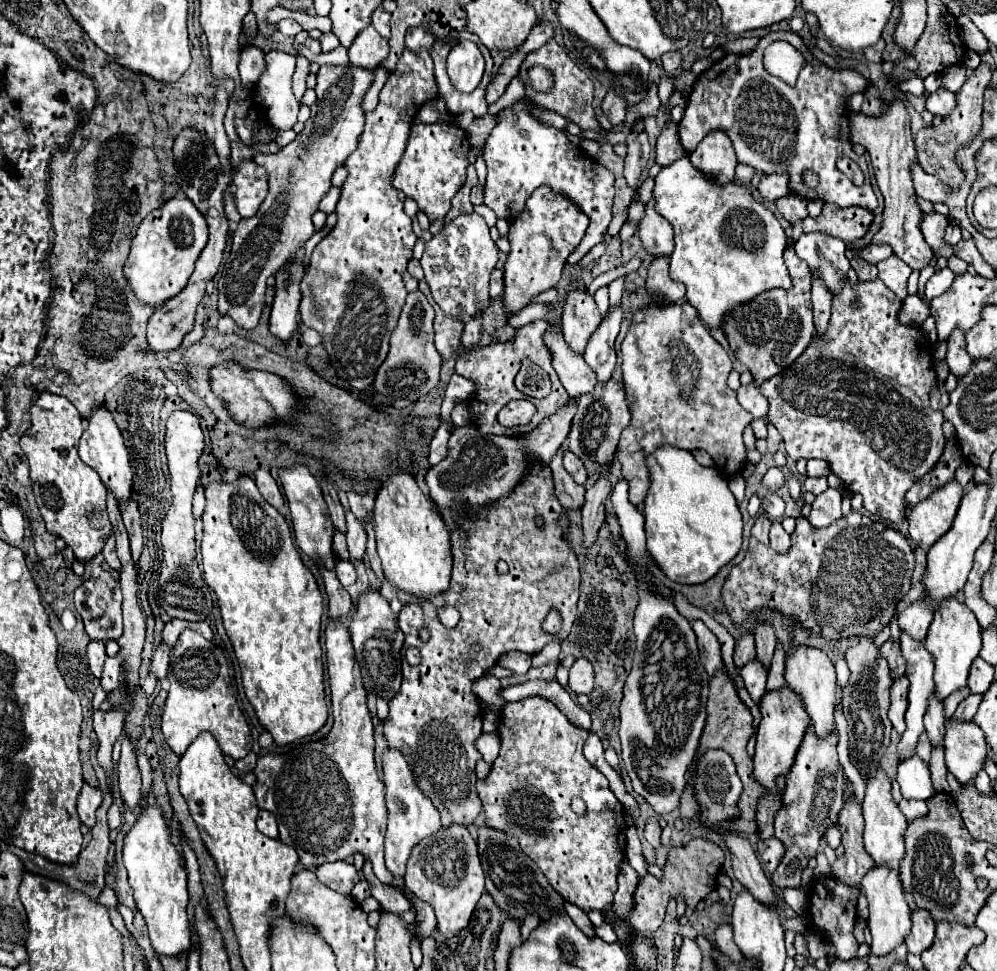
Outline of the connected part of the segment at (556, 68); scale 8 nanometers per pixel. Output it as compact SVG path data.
M553 38L543 44L541 48L533 50L527 54L523 66L519 68L519 78L527 78L527 68L533 66L533 64L543 64L543 66L549 66L555 74L555 88L549 92L549 94L539 94L535 92L529 84L525 86L525 92L527 96L531 96L531 102L537 104L537 106L543 106L547 110L553 110L561 116L565 116L567 120L575 122L581 130L593 130L593 132L601 132L601 124L597 122L595 118L595 112L593 112L593 82L591 78L569 58L569 54L563 50L563 46L559 46Z

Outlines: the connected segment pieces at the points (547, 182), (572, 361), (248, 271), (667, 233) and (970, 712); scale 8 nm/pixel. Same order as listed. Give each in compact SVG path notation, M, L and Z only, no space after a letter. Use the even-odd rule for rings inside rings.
M517 102L499 112L499 122L485 144L483 156L489 172L483 190L483 204L489 206L497 218L507 222L519 218L525 210L525 200L539 186L549 186L553 192L567 196L567 200L587 214L589 228L581 244L569 254L567 264L577 264L607 234L607 226L613 218L611 206L615 194L615 174L569 140L567 130L545 126L533 118L525 102Z
M553 324L553 328L543 336L543 340L553 354L553 368L557 370L559 380L567 390L569 398L577 400L579 396L589 394L597 384L595 372L585 364L581 354L567 350L567 344L561 334L561 324Z
M321 66L317 72L317 102L311 106L311 118L297 138L279 148L275 154L257 154L255 164L263 166L269 176L269 194L253 218L241 218L235 234L227 268L219 278L219 312L229 314L237 326L255 328L265 302L267 278L275 274L297 250L315 234L313 214L321 198L331 188L335 168L343 166L347 156L357 148L357 136L363 130L361 100L373 72L355 66ZM249 232L259 242L249 242Z
M653 200L647 202L645 218L639 224L639 236L651 258L659 256L669 258L673 252L673 228L663 216L655 212L653 206L655 206Z
M973 694L967 696L967 698L957 706L957 710L955 710L955 714L953 714L953 720L971 722L973 716L975 716L975 712L977 712L979 702L981 702L981 696L973 696Z

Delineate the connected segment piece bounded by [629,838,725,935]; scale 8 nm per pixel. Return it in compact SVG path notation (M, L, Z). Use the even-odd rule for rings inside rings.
M695 838L685 846L671 848L667 864L663 868L663 872L665 872L663 880L657 880L651 874L641 878L639 888L635 892L637 906L635 906L635 912L629 918L629 922L635 926L635 930L640 935L655 932L663 922L661 914L665 912L667 902L671 898L677 898L677 896L681 896L685 900L689 910L695 910L695 906L715 888L715 880L717 880L719 870L723 868L723 862L725 862L725 856L721 856L721 848L715 842L705 840L705 838Z

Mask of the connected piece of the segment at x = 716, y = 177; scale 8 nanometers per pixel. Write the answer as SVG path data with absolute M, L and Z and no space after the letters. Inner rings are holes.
M723 130L709 132L689 158L691 164L709 176L715 184L725 184L735 178L737 158L731 140Z

